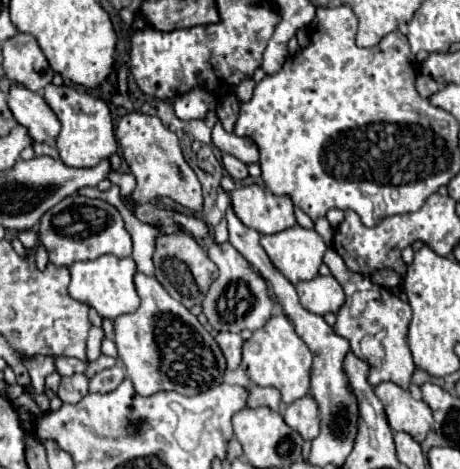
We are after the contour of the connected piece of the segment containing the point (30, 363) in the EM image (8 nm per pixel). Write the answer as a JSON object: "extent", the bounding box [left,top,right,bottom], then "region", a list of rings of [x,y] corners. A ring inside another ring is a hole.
{"extent":[26,355,55,392],"region":[[[36,355],[34,358],[28,358],[26,362],[28,374],[32,378],[32,386],[36,392],[45,391],[46,377],[55,371],[54,357],[47,355]]]}

